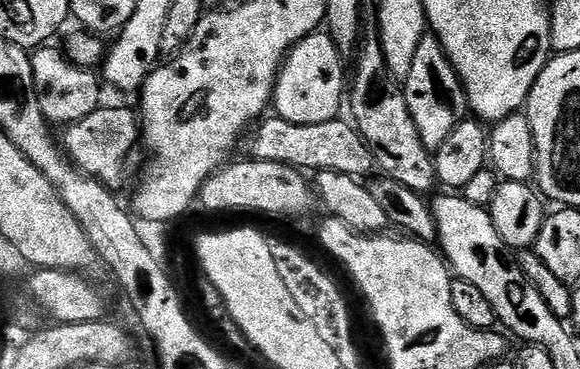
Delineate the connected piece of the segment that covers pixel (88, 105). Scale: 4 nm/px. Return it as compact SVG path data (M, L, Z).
M54 44L37 47L30 54L30 63L32 80L36 84L36 100L40 100L40 112L44 112L47 122L58 128L65 128L76 120L84 120L84 116L92 116L92 112L98 110L103 101L104 86L93 69L78 66L70 61L59 47L58 50L54 47Z

